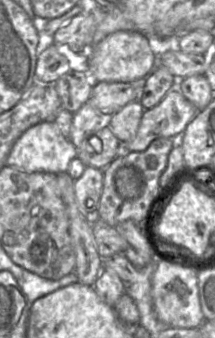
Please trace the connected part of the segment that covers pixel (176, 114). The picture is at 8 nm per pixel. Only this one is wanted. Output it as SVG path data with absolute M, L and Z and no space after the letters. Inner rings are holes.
M173 87L156 106L144 111L134 138L122 144L123 151L142 152L159 138L178 140L198 111L178 87Z

